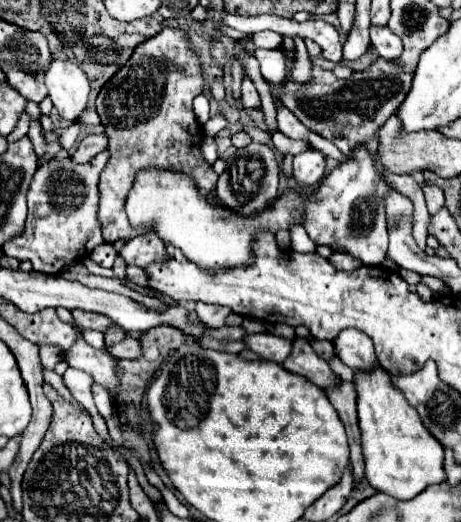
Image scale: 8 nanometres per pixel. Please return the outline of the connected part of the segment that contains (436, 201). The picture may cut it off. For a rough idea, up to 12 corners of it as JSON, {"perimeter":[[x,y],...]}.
{"perimeter":[[421,183],[429,213],[445,205],[443,191],[437,185]]}

